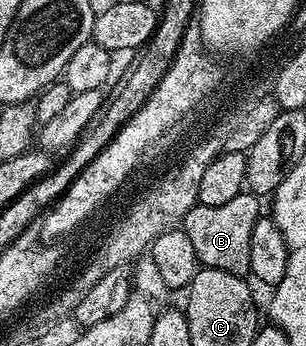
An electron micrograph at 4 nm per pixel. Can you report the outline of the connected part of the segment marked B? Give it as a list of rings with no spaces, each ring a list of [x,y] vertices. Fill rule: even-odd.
[[[243,193],[232,197],[225,205],[204,205],[198,203],[182,218],[181,230],[188,233],[188,241],[192,241],[192,249],[196,249],[196,257],[203,267],[224,269],[233,275],[245,276],[250,270],[248,245],[252,237],[252,229],[260,217],[258,211],[259,196]]]

